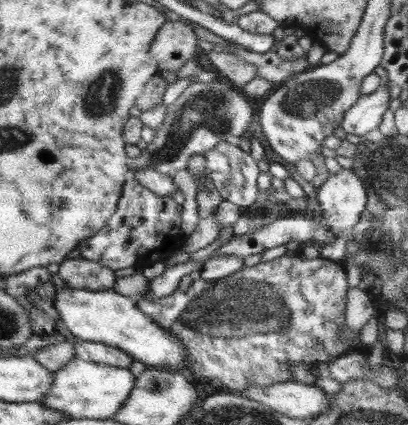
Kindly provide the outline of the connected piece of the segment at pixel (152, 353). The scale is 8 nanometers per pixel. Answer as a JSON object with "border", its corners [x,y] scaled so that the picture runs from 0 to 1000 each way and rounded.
{"border":[[[154,671],[147,685],[137,678],[130,720],[172,784],[203,802],[233,802],[289,816],[360,864],[402,864],[426,875],[436,875],[436,868],[463,868],[453,812],[409,774],[392,769],[368,744],[343,732],[326,701],[304,696],[279,680],[225,685]]]}

